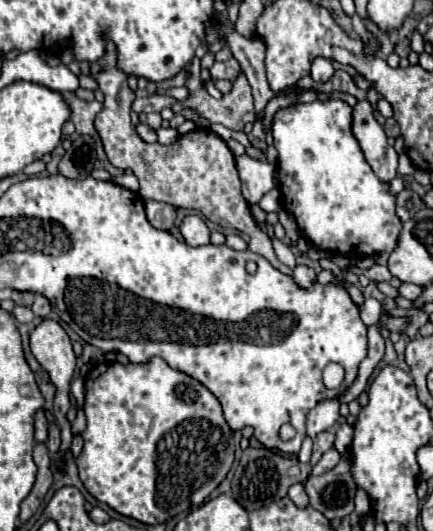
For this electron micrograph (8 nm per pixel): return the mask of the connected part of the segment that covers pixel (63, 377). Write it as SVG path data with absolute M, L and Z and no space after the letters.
M44 319L32 333L30 333L30 351L36 357L36 361L42 365L42 369L50 375L50 381L56 387L56 397L54 397L54 417L59 427L64 427L68 423L66 414L70 409L70 381L72 381L76 367L76 357L72 351L70 337L66 331L52 319Z

